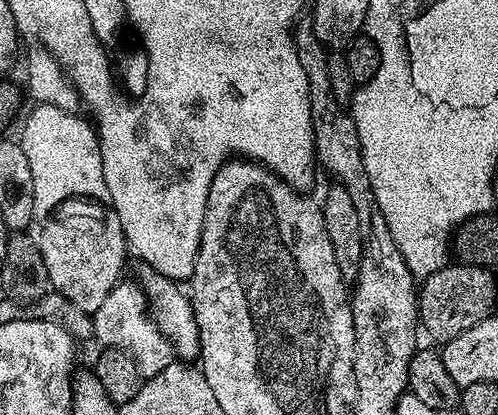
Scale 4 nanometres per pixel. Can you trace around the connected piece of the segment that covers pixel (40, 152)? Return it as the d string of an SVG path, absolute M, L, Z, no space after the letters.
M49 103L33 108L20 131L18 142L26 153L26 161L30 161L36 216L47 217L59 203L77 197L107 204L110 189L106 189L106 177L102 173L100 139L96 135L95 126L87 118L79 119L79 114L58 109Z

